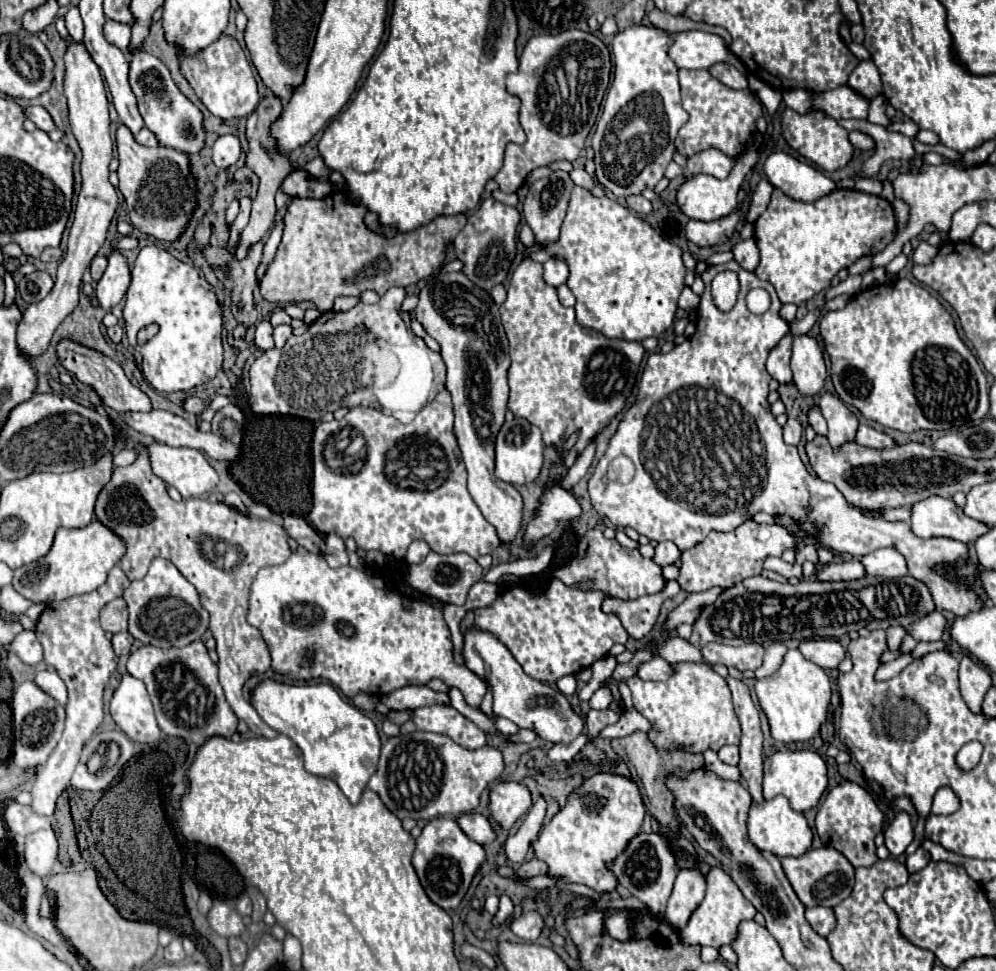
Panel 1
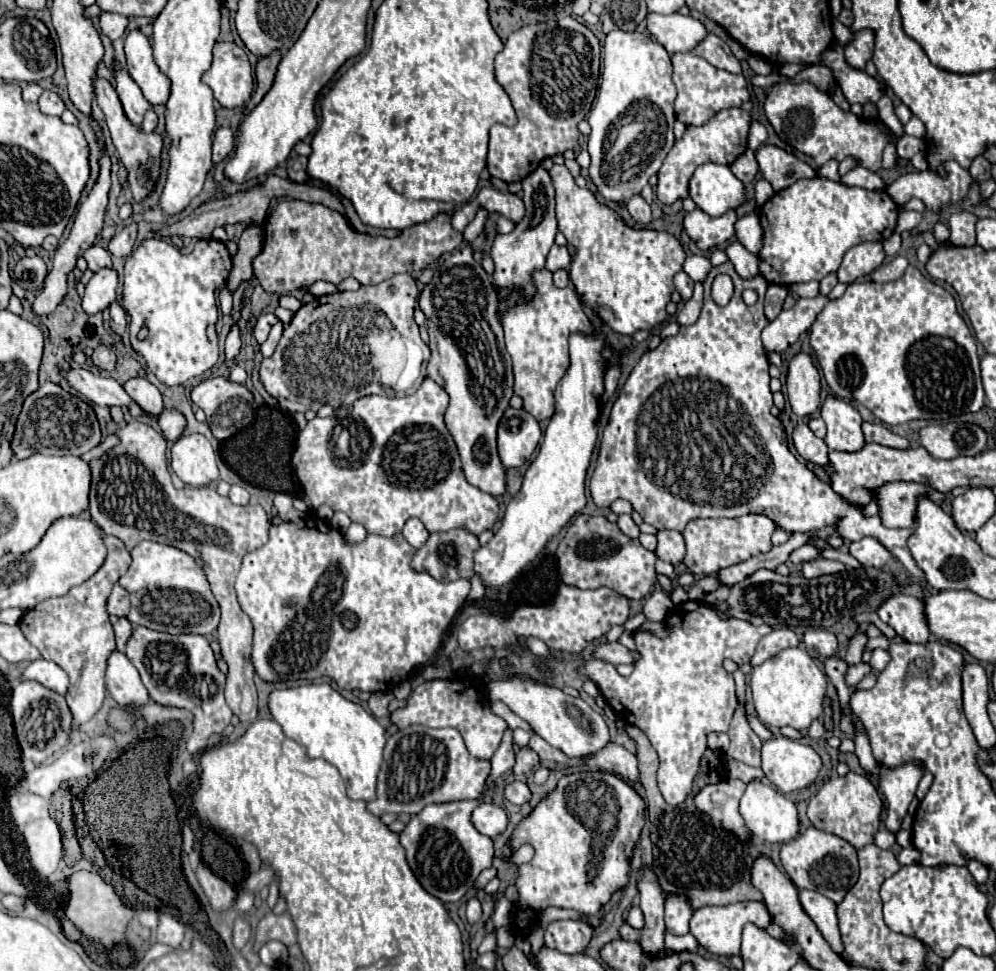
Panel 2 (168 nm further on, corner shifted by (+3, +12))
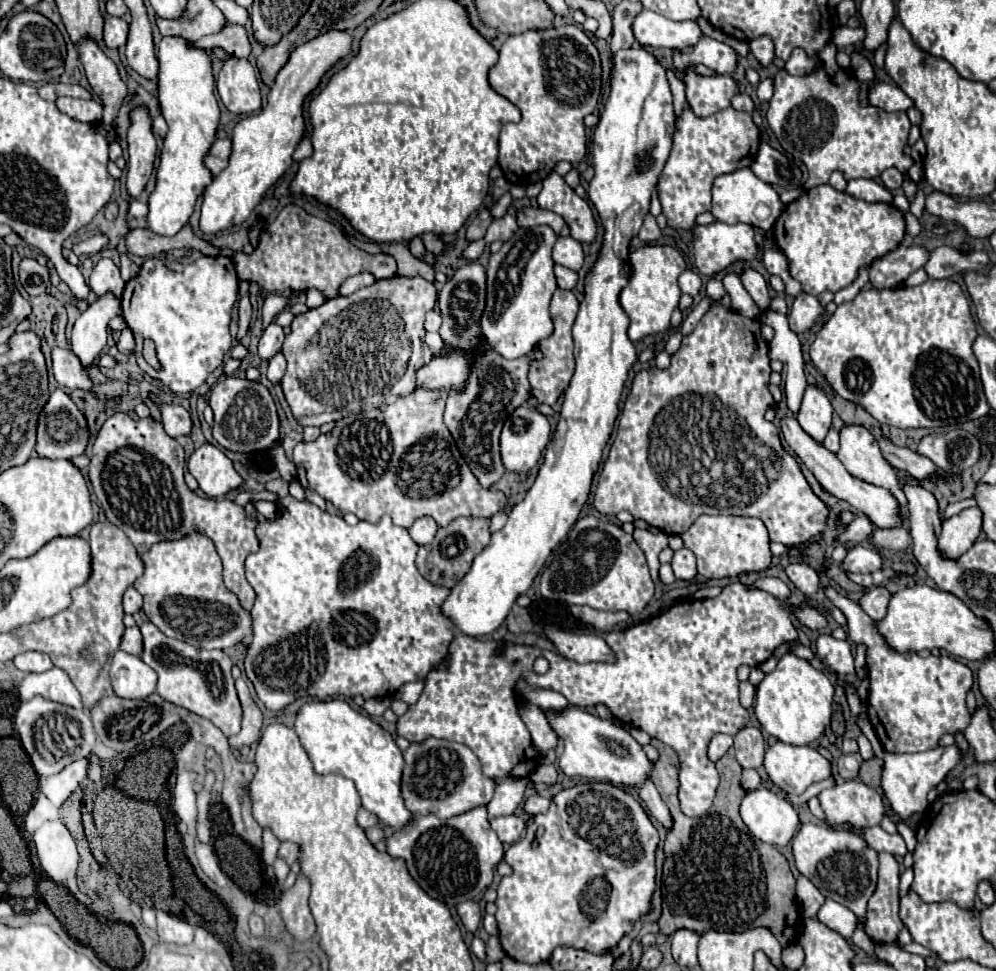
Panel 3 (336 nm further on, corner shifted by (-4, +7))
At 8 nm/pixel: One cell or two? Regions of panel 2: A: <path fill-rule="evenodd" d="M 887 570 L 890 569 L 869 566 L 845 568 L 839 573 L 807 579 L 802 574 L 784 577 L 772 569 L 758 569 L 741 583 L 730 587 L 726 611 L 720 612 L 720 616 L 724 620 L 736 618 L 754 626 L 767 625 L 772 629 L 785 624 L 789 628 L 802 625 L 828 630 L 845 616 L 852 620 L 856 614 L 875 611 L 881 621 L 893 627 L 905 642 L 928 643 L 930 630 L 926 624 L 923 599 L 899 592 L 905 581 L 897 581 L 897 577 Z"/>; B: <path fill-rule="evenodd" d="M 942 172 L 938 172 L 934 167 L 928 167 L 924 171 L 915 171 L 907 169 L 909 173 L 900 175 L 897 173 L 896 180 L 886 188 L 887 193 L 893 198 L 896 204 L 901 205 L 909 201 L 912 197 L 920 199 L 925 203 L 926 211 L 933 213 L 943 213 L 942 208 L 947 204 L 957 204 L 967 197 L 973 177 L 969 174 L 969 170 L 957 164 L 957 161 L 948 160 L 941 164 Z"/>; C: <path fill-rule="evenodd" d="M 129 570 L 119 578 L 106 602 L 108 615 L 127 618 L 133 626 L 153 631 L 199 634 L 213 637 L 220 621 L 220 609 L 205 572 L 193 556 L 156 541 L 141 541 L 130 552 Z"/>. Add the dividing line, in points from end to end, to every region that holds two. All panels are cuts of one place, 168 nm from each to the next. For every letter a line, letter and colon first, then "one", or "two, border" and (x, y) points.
A: two, border (898, 592), (892, 593), (876, 609), (877, 611)
B: one
C: two, border (117, 584), (120, 584), (129, 596), (129, 612), (127, 617)

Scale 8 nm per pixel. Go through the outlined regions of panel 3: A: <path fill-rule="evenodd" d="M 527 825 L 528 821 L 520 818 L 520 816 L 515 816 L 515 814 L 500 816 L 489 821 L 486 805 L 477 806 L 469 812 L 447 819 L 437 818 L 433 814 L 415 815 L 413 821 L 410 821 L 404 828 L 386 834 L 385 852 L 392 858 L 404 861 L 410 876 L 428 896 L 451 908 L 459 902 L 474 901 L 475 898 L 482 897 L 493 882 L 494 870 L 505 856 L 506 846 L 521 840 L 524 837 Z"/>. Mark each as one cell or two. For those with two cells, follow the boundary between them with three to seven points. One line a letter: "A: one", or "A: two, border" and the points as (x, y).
A: two, border (490, 821), (491, 828), (505, 846)

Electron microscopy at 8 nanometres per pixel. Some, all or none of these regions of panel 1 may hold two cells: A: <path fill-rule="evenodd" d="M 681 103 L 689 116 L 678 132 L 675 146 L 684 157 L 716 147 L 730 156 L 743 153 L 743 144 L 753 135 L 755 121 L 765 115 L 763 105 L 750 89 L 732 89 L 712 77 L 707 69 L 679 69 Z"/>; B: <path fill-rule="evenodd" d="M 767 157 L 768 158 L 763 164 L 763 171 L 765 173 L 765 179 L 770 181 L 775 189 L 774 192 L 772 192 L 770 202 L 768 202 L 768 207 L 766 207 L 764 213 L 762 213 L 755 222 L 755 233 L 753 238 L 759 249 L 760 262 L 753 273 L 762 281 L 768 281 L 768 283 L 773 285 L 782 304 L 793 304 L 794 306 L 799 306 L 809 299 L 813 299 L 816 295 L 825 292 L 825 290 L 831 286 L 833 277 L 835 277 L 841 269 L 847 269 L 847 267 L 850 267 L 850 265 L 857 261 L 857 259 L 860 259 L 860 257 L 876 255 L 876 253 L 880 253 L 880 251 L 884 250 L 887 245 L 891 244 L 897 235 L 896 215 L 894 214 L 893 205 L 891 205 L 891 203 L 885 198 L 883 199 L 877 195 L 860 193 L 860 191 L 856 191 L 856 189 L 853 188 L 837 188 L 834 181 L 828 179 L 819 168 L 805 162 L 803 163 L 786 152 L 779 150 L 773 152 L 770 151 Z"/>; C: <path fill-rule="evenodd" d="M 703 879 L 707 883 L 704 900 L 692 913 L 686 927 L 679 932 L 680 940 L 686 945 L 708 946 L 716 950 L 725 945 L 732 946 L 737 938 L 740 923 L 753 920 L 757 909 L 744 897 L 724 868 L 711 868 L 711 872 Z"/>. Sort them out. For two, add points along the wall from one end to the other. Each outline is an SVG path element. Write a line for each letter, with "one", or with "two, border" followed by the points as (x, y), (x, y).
A: one
B: two, border (775, 188), (779, 188), (788, 196), (804, 202), (814, 200), (837, 188)
C: one

